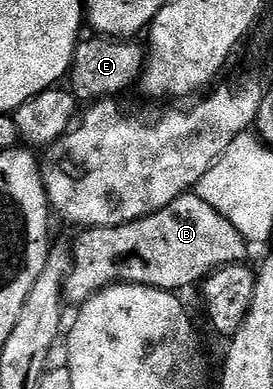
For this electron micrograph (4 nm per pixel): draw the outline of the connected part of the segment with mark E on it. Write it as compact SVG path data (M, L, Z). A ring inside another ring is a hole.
M101 34L91 35L91 40L87 38L79 39L74 57L70 63L70 70L68 73L68 88L78 97L82 102L97 102L107 98L121 97L121 92L126 92L130 87L137 85L142 76L142 68L146 64L147 49L142 48L130 38L111 38Z

